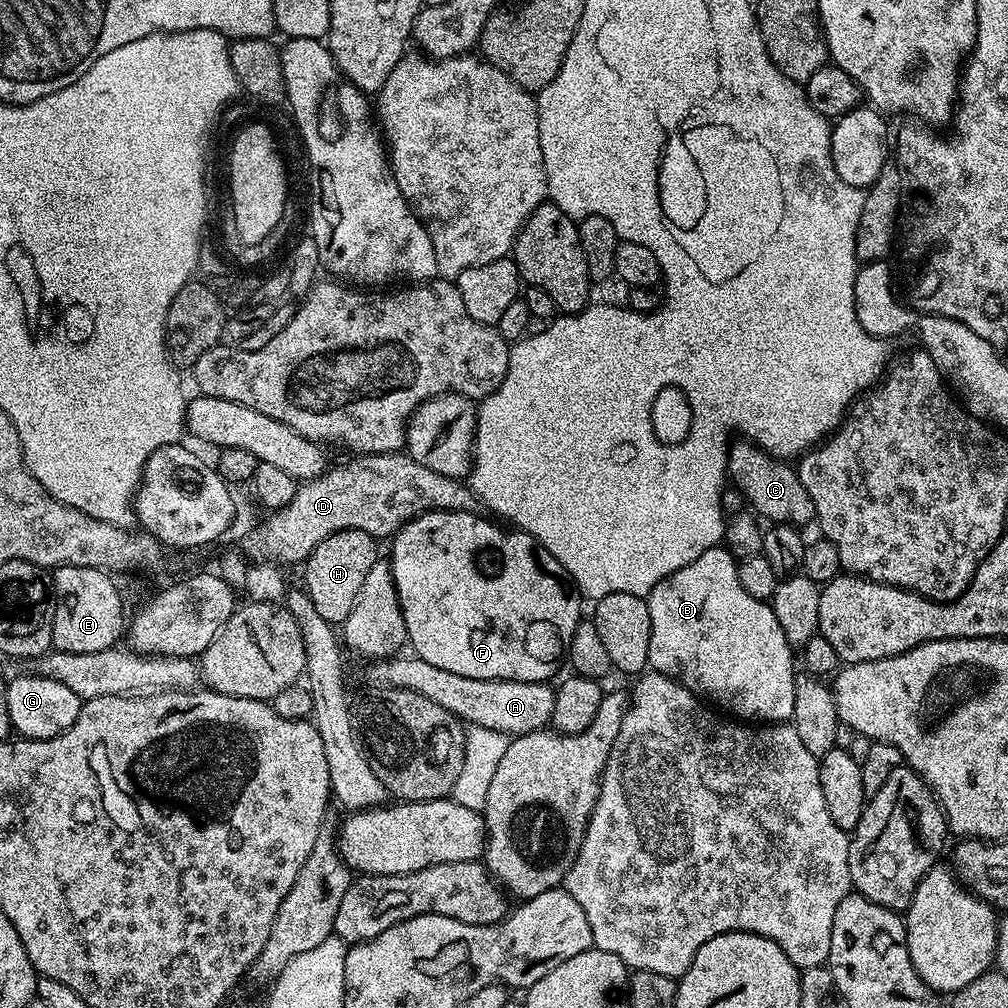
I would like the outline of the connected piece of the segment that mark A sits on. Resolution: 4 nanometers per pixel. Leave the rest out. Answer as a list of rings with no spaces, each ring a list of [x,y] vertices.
[[[397,654],[369,663],[372,664],[368,668],[369,685],[417,692],[422,694],[422,698],[430,698],[430,702],[438,702],[442,710],[450,710],[450,714],[469,725],[507,732],[512,738],[541,731],[551,721],[556,697],[551,683],[462,678],[462,674],[450,674],[450,670],[438,670],[438,666],[430,666],[430,662],[415,654],[404,655]]]

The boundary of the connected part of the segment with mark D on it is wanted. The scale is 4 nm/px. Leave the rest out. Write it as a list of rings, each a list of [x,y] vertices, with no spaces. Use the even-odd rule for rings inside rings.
[[[403,451],[360,454],[352,459],[356,460],[348,460],[337,468],[329,467],[323,475],[303,481],[287,506],[269,511],[265,515],[268,517],[257,528],[252,528],[245,534],[243,555],[252,562],[279,562],[281,565],[300,566],[308,559],[314,546],[322,542],[322,538],[330,538],[330,534],[338,530],[362,530],[377,538],[391,538],[399,532],[403,524],[424,512],[473,511],[474,493],[464,480],[446,478],[430,470],[430,466],[414,462],[414,458],[410,458]]]

